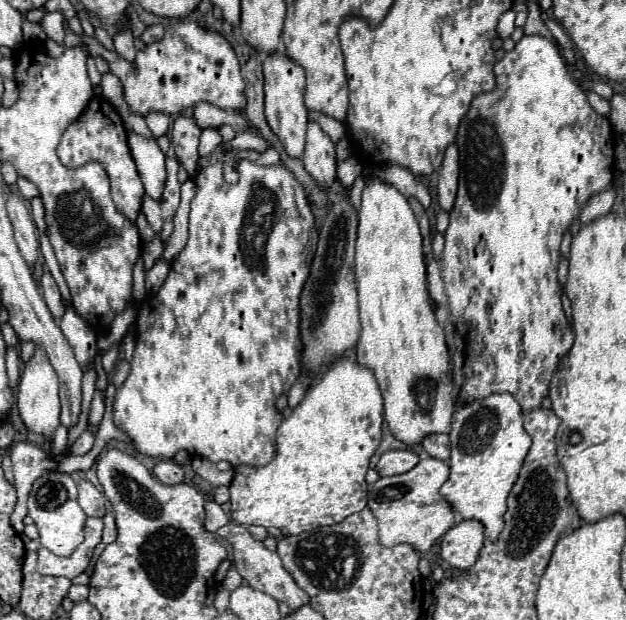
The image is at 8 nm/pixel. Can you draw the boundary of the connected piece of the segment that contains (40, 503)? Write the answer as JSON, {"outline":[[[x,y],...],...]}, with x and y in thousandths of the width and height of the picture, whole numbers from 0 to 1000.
{"outline":[[[78,763],[62,769],[46,795],[46,834],[62,853],[62,876],[94,898],[110,898],[133,873],[133,847],[139,831],[123,811],[123,779],[107,763]]]}

